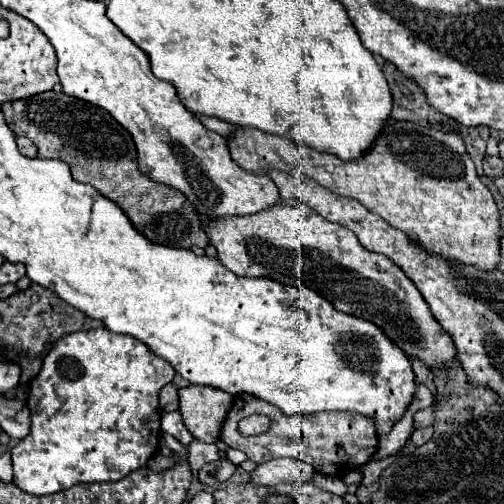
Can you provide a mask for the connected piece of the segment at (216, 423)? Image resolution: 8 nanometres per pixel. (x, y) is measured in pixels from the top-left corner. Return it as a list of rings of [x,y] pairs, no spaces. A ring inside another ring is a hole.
[[[188,385],[178,389],[178,401],[178,411],[188,431],[200,441],[216,443],[226,413],[232,407],[232,395],[216,387]]]

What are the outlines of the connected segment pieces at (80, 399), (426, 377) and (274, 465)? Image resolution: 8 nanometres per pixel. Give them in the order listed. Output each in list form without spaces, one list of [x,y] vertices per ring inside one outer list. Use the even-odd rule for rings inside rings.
[[[104,327],[76,331],[52,343],[40,373],[30,381],[28,407],[32,411],[32,431],[12,447],[14,483],[30,495],[50,495],[78,483],[118,481],[144,467],[158,451],[160,411],[158,393],[174,377],[174,369],[152,353],[142,341],[118,335]]]
[[[410,359],[412,361],[412,367],[414,367],[414,373],[416,373],[416,381],[424,383],[432,393],[434,393],[434,381],[432,381],[432,371],[424,367],[424,363],[420,359]]]
[[[272,459],[268,463],[258,465],[250,473],[250,483],[254,485],[276,485],[276,483],[310,483],[314,479],[314,471],[310,465],[298,459]]]

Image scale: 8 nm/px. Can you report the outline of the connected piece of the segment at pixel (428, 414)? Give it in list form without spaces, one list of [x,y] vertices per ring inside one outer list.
[[[430,405],[430,407],[426,407],[426,409],[420,409],[420,411],[414,415],[414,429],[432,425],[432,423],[434,423],[434,409],[436,409],[436,405]]]

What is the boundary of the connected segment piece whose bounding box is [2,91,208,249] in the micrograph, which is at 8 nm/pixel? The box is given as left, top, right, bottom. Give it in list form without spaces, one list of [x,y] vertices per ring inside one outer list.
[[[44,91],[28,99],[4,103],[2,113],[14,135],[26,135],[34,141],[40,159],[66,161],[76,181],[96,187],[104,197],[120,205],[132,225],[150,241],[182,249],[208,245],[200,215],[192,203],[180,191],[158,185],[140,173],[130,133],[104,109],[64,93]]]

